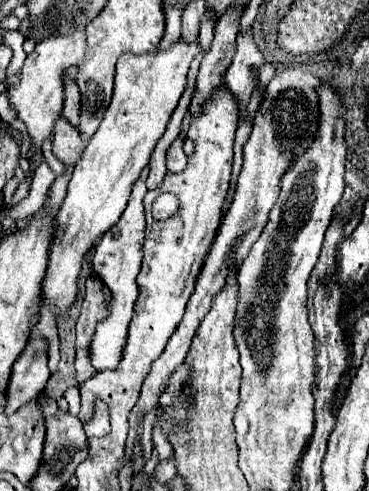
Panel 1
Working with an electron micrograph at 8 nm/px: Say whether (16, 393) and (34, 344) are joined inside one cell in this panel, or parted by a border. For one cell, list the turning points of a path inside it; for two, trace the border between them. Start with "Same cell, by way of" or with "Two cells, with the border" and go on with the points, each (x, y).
Same cell, by way of (19, 396), (34, 382)

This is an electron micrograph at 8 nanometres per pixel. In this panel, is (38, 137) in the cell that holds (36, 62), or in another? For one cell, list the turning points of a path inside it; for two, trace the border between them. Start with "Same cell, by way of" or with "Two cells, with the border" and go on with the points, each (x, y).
Same cell, by way of (44, 96), (39, 121)

